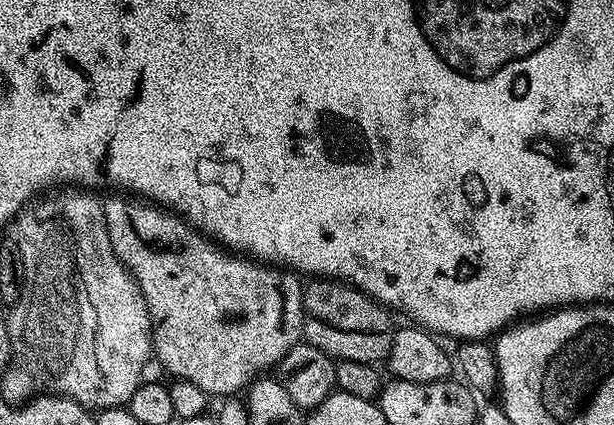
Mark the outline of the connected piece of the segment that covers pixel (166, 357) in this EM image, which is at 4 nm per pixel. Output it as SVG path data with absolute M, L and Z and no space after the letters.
M121 193L113 194L117 195L111 196L109 200L106 198L103 203L107 221L107 237L111 241L111 249L115 253L115 257L119 257L119 261L129 268L129 272L137 280L137 287L140 289L142 297L145 298L145 304L149 310L149 319L154 324L151 332L153 336L152 354L170 371L173 379L191 381L191 385L199 385L199 389L203 389L205 394L210 397L233 397L240 392L237 390L241 386L242 390L262 373L268 372L265 371L268 367L276 368L287 353L287 349L302 342L307 318L303 305L305 293L302 280L294 272L284 267L260 262L252 257L246 257L241 253L234 253L206 237L180 215L160 205L142 201L137 197L126 197Z

